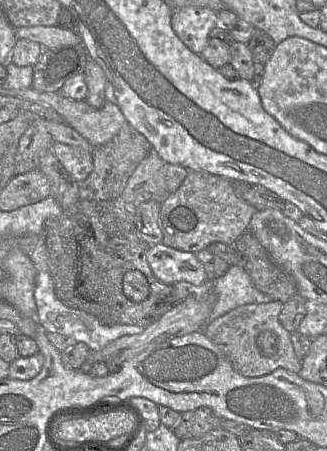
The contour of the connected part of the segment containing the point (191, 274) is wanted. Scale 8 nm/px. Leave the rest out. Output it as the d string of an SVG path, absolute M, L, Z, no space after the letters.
M160 242L149 247L147 261L154 275L163 283L174 285L187 281L199 286L208 282L196 253L177 250Z

